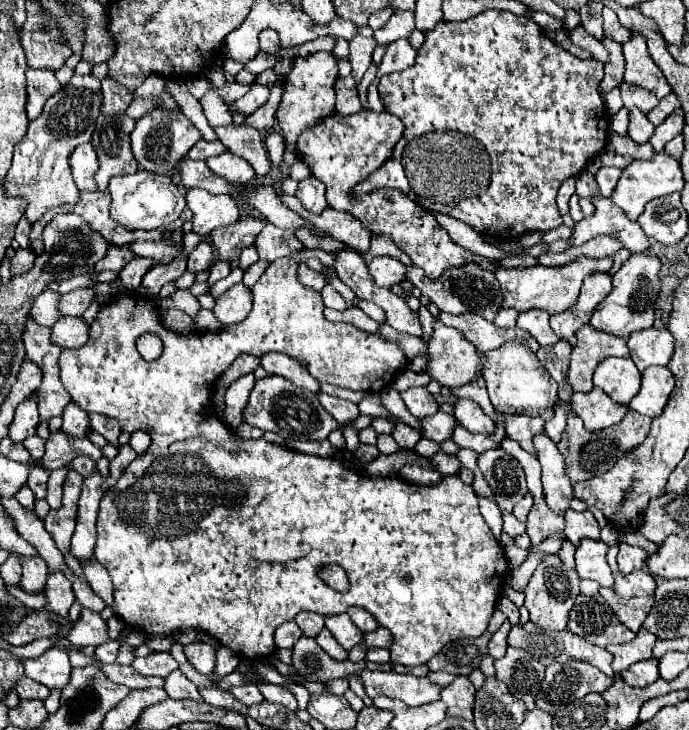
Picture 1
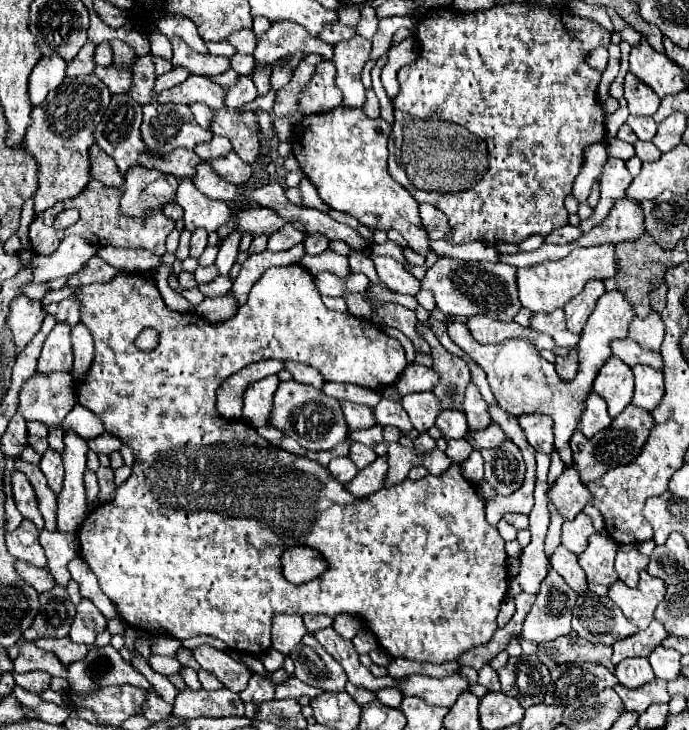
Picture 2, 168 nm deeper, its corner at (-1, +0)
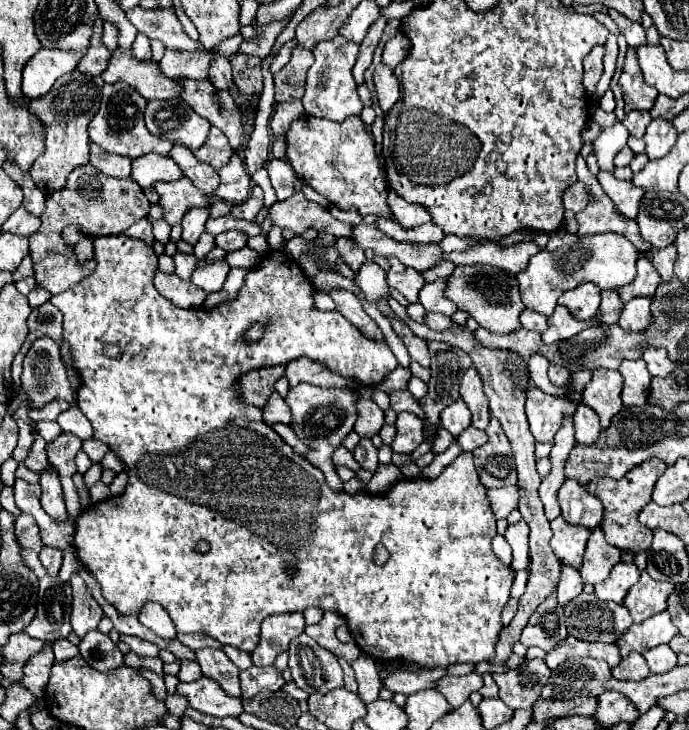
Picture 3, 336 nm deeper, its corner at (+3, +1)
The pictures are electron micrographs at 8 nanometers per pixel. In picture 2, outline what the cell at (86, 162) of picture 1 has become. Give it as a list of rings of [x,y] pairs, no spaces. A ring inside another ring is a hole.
[[[98,145],[90,147],[90,163],[92,163],[92,179],[104,181],[104,185],[124,185],[124,175],[118,171],[116,173],[116,163],[112,157],[108,157],[104,151],[100,151]]]

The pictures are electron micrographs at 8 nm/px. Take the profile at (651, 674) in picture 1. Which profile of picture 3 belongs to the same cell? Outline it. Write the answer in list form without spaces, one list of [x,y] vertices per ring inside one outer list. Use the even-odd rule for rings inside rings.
[[[632,652],[626,658],[620,660],[618,666],[612,668],[612,676],[618,680],[644,680],[650,674],[646,660],[638,654]]]

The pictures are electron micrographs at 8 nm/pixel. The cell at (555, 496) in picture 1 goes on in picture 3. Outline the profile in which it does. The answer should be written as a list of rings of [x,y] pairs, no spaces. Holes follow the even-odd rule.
[[[566,478],[566,482],[560,486],[558,504],[564,520],[570,524],[582,524],[594,530],[602,522],[602,502],[592,496],[586,486],[576,484],[572,478]]]

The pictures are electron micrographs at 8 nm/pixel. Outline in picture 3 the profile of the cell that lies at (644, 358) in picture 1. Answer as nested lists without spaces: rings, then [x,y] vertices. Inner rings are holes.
[[[634,298],[630,300],[620,316],[618,326],[626,332],[644,332],[652,324],[652,310],[648,298]]]

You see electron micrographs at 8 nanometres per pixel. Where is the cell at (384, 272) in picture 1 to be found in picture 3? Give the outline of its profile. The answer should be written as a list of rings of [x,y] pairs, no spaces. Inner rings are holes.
[[[388,258],[390,270],[388,270],[388,284],[396,288],[408,302],[418,302],[418,292],[424,286],[424,278],[414,268],[404,266],[396,258]]]

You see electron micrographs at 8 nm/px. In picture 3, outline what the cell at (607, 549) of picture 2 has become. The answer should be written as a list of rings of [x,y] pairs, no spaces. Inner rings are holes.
[[[594,528],[588,538],[584,560],[580,566],[582,580],[588,584],[604,582],[604,580],[608,580],[610,570],[618,562],[620,562],[620,550],[616,546],[610,546],[604,540],[604,532],[600,528]]]

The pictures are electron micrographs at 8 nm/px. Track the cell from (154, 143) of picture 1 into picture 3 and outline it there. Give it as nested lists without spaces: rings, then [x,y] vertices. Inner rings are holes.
[[[182,98],[148,102],[144,122],[154,136],[178,142],[190,150],[200,148],[210,132],[210,122],[198,116]]]

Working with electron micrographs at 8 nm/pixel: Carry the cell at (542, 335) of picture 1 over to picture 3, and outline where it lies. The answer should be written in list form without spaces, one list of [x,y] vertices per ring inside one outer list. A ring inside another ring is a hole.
[[[556,306],[554,314],[548,318],[548,328],[546,328],[544,334],[542,334],[542,340],[544,340],[544,344],[568,340],[568,338],[576,336],[578,332],[582,332],[582,330],[594,326],[594,324],[596,324],[596,318],[594,318],[594,320],[580,322],[580,320],[576,320],[576,318],[568,312],[568,308]]]

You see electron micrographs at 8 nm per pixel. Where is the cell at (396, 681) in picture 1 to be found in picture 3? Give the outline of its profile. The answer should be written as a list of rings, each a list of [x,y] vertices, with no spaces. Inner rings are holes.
[[[470,672],[466,676],[442,676],[436,682],[436,690],[442,692],[442,696],[448,700],[452,708],[458,708],[472,692],[482,688],[482,678],[476,672]]]

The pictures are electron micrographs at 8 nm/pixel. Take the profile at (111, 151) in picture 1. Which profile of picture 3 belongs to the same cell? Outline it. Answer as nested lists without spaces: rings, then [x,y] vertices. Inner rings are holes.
[[[124,82],[106,84],[102,88],[102,106],[100,106],[98,114],[92,118],[90,128],[88,128],[90,140],[94,144],[102,146],[108,154],[128,156],[130,160],[134,160],[138,156],[146,156],[150,152],[156,152],[160,156],[170,156],[174,142],[170,142],[166,138],[156,138],[148,132],[148,128],[144,126],[144,108],[146,108],[146,100],[132,86],[128,86]]]

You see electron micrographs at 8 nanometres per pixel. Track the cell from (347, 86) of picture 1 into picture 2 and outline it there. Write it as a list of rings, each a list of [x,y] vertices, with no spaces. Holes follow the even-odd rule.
[[[322,59],[316,65],[312,79],[308,81],[306,89],[300,95],[300,101],[298,101],[300,113],[304,115],[326,113],[326,111],[332,111],[336,105],[340,105],[340,89],[332,85],[332,77],[334,77],[332,61]]]

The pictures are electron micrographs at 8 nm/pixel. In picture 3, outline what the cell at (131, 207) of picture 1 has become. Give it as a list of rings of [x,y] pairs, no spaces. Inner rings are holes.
[[[148,154],[132,160],[132,180],[140,188],[154,188],[156,182],[174,182],[182,178],[182,170],[168,156]]]

